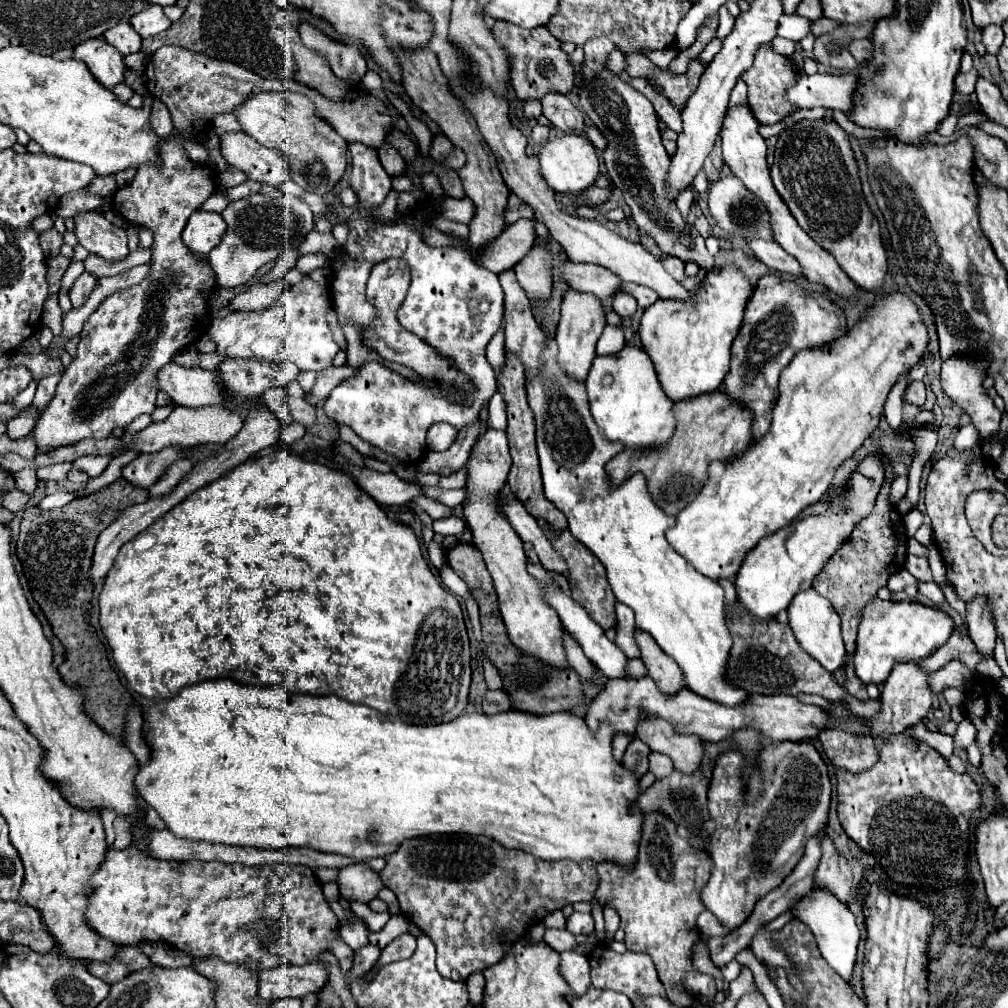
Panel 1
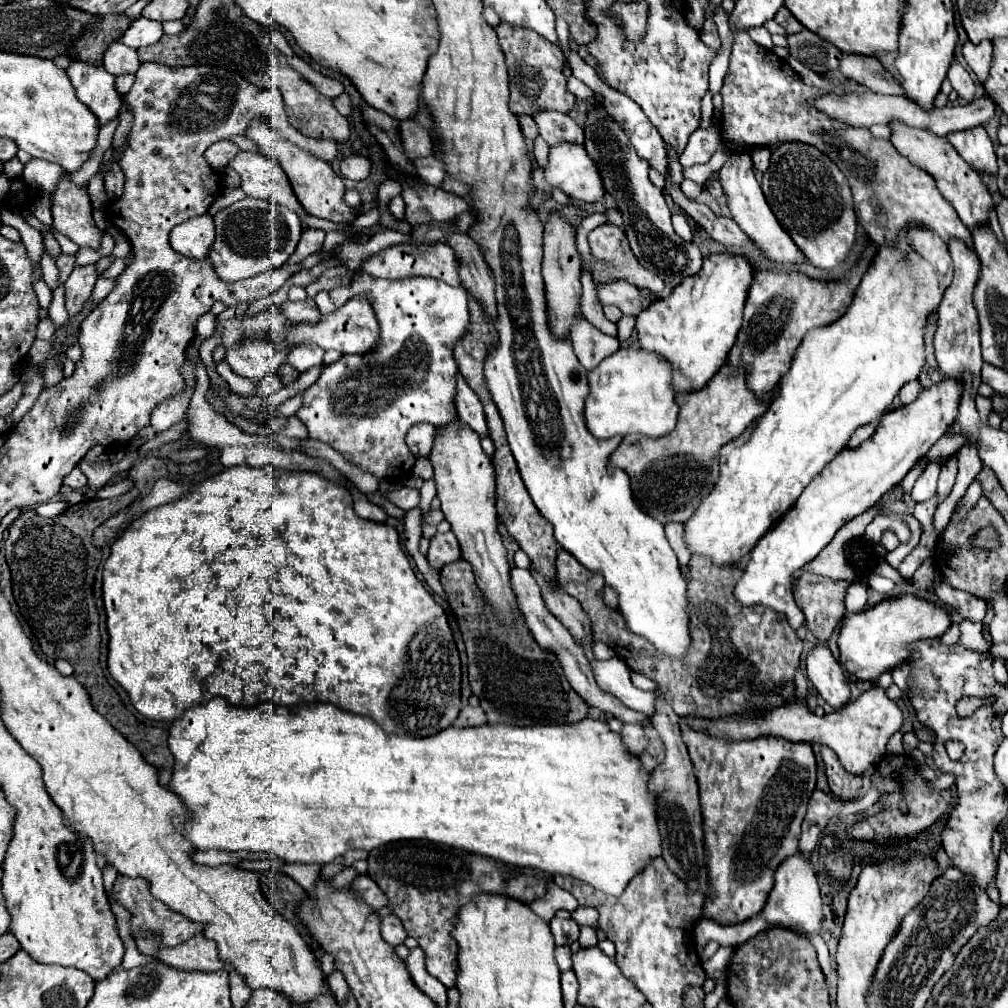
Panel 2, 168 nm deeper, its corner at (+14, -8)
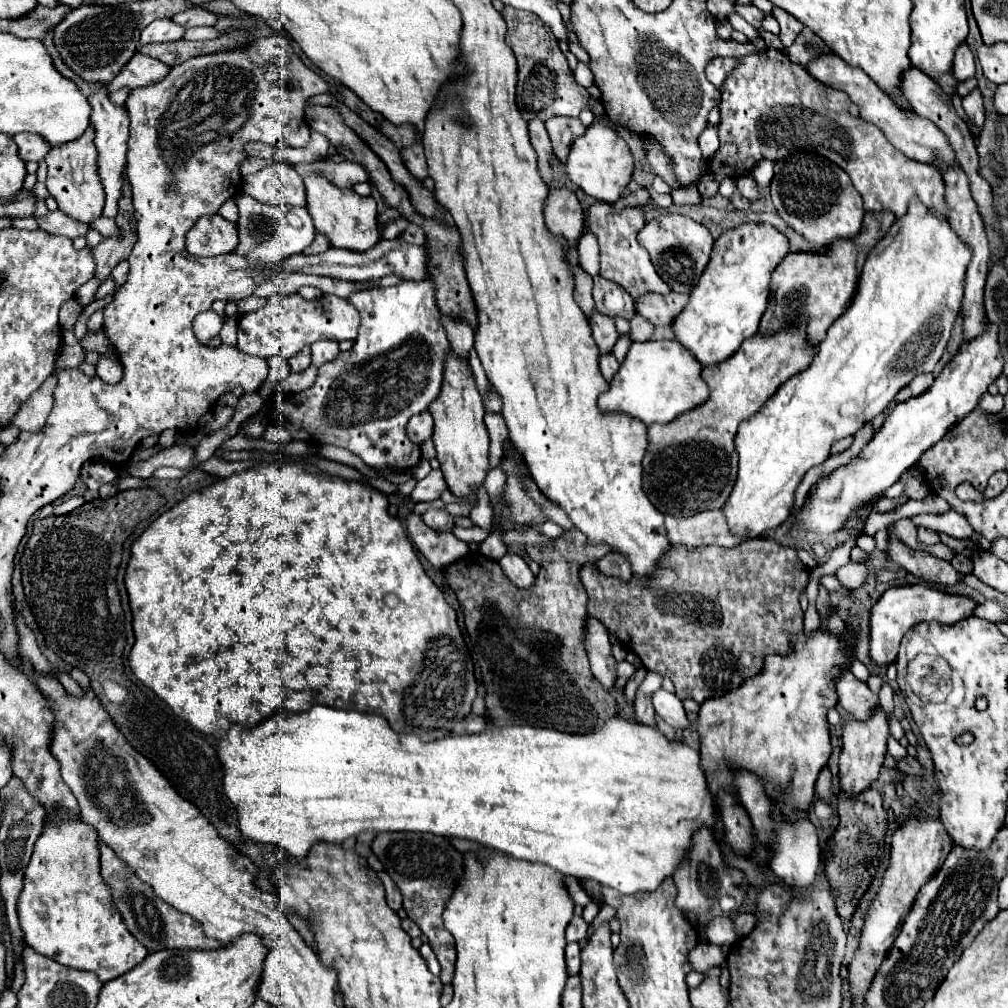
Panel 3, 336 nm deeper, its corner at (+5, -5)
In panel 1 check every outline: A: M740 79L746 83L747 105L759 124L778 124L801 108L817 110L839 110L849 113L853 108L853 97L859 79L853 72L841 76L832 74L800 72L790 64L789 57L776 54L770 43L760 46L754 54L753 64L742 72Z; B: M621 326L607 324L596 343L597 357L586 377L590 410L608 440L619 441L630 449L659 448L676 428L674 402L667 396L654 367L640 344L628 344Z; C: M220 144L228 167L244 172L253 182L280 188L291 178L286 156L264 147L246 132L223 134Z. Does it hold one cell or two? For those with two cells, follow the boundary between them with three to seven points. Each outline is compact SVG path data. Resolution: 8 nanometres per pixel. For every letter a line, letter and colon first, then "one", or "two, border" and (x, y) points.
A: two, border (799, 73), (795, 83), (786, 91), (787, 98), (799, 108)
B: two, border (628, 344), (611, 355), (597, 356)
C: one

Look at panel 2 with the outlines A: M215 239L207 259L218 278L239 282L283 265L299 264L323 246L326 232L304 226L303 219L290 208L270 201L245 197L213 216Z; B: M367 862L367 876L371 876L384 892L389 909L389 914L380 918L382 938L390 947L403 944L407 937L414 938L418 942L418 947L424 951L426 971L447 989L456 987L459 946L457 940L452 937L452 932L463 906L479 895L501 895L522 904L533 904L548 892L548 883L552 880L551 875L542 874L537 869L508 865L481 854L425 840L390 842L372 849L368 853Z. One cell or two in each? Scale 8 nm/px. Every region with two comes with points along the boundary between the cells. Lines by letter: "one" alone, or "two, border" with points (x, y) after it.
A: two, border (304, 226), (296, 247), (288, 256), (285, 264)
B: two, border (389, 913), (393, 913), (401, 922), (407, 936)

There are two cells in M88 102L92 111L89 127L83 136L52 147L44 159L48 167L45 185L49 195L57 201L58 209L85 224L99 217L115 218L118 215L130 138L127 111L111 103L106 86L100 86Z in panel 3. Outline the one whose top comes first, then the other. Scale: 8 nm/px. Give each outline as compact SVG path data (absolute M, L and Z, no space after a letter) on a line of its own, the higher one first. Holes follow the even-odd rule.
M100 86L92 94L92 97L88 98L88 102L92 109L90 124L94 125L94 143L98 151L97 174L101 184L103 184L103 192L105 193L102 217L115 218L119 212L118 201L123 196L122 189L127 165L128 140L130 138L130 119L126 109L111 103L106 86Z
M89 124L83 136L64 145L52 147L44 159L48 167L45 185L49 195L57 201L58 209L85 224L102 217L105 201L103 184L97 174L98 151L94 138L94 125Z

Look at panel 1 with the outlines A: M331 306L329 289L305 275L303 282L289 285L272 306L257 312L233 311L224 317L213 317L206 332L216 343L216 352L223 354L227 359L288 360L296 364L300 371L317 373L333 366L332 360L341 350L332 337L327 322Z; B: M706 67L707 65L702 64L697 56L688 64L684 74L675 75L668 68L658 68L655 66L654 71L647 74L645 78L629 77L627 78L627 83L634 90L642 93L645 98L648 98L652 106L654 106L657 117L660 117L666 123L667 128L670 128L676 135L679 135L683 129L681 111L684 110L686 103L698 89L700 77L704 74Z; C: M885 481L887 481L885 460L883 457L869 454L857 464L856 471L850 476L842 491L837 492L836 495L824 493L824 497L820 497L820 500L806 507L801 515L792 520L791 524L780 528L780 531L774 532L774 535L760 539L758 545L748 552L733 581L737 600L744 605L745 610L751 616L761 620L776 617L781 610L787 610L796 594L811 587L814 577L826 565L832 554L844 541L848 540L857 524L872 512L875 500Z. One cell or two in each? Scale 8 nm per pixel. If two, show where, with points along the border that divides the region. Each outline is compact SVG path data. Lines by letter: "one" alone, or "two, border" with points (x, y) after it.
A: one
B: two, border (645, 77), (673, 107), (680, 111)
C: one

